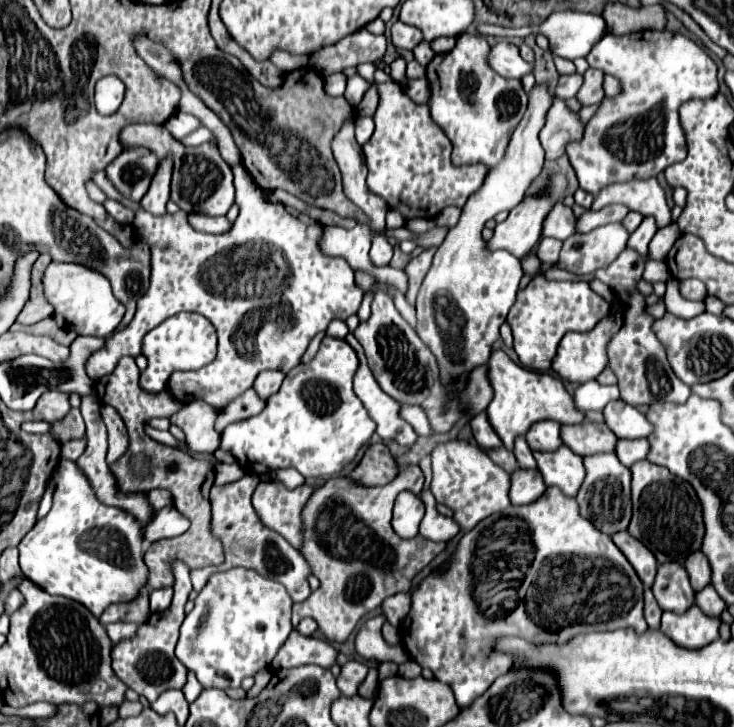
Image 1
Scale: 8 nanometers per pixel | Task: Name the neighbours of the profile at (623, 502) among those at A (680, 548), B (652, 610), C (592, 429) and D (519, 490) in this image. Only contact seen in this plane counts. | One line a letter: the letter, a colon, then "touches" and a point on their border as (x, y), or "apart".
A: touches (631, 499)
B: apart
C: touches (598, 452)
D: apart

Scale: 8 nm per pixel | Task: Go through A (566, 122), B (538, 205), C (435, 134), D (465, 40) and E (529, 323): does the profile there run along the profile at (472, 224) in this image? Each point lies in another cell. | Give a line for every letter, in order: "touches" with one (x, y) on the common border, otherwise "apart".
A: touches (540, 130)
B: touches (501, 249)
C: touches (476, 191)
D: touches (512, 134)
E: touches (512, 304)

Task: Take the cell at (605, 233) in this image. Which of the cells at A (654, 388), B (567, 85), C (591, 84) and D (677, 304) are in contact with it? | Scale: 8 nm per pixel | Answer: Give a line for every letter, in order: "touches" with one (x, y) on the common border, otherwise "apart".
A: touches (610, 263)
B: apart
C: apart
D: apart

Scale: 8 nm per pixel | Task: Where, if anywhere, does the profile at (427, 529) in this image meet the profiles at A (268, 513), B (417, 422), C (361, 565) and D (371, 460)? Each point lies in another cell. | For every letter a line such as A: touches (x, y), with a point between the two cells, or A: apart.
A: apart
B: apart
C: touches (431, 539)
D: apart

